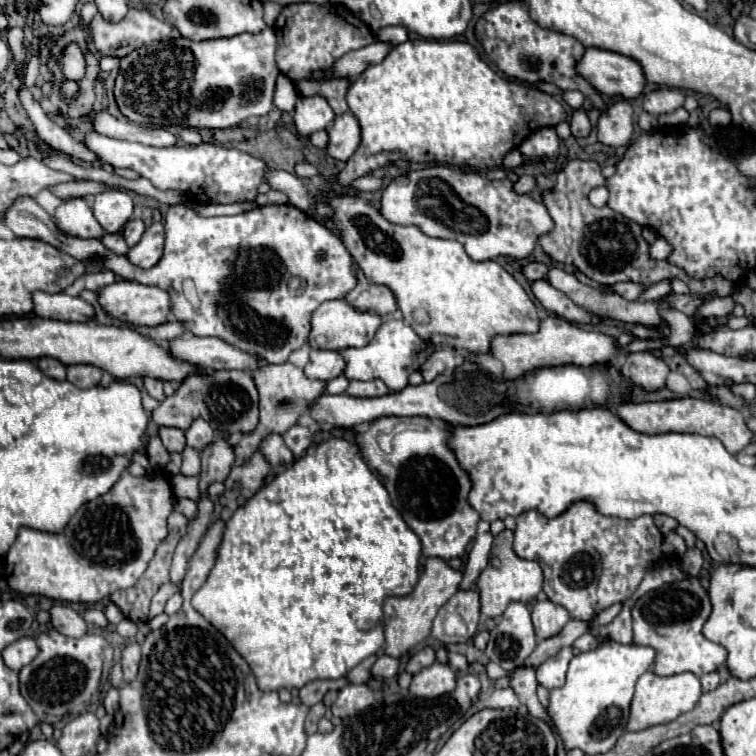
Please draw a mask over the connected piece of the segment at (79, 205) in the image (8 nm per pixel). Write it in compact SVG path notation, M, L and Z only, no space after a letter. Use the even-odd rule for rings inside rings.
M71 198L67 202L61 202L55 210L55 222L65 234L81 238L99 238L105 234L93 218L91 206L85 198Z

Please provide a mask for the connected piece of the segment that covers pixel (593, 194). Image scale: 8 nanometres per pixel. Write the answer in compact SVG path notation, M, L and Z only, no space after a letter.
M600 186L589 193L589 201L596 207L603 207L607 204L609 191L606 186Z

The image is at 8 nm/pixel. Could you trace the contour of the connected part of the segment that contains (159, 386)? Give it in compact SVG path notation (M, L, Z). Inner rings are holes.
M145 376L143 382L145 382L147 392L149 392L153 398L157 398L157 400L163 400L163 398L165 398L165 394L163 394L163 382L161 382L161 380L155 380L155 378Z

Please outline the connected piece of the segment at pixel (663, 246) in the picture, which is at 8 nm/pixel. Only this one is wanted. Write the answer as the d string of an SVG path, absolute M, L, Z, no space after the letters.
M657 238L657 240L655 240L655 244L651 244L649 256L651 256L653 260L665 260L665 258L669 256L669 252L671 252L671 246L669 246L669 242L665 242L665 240Z

